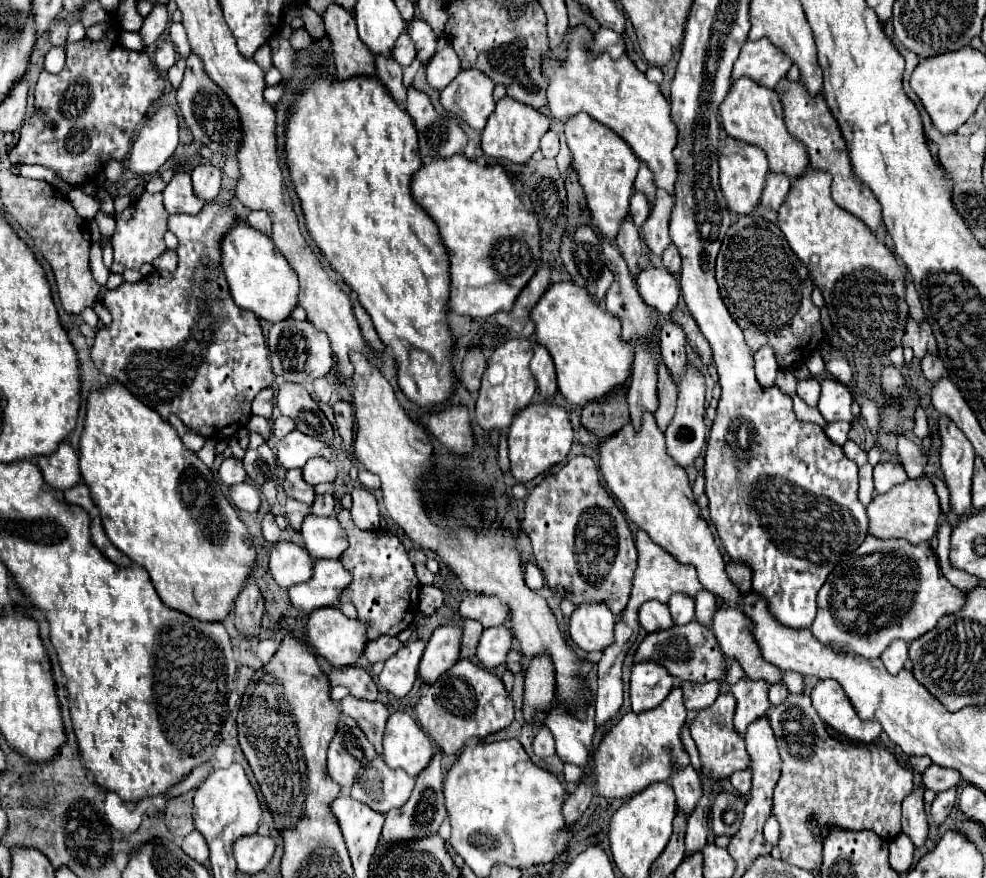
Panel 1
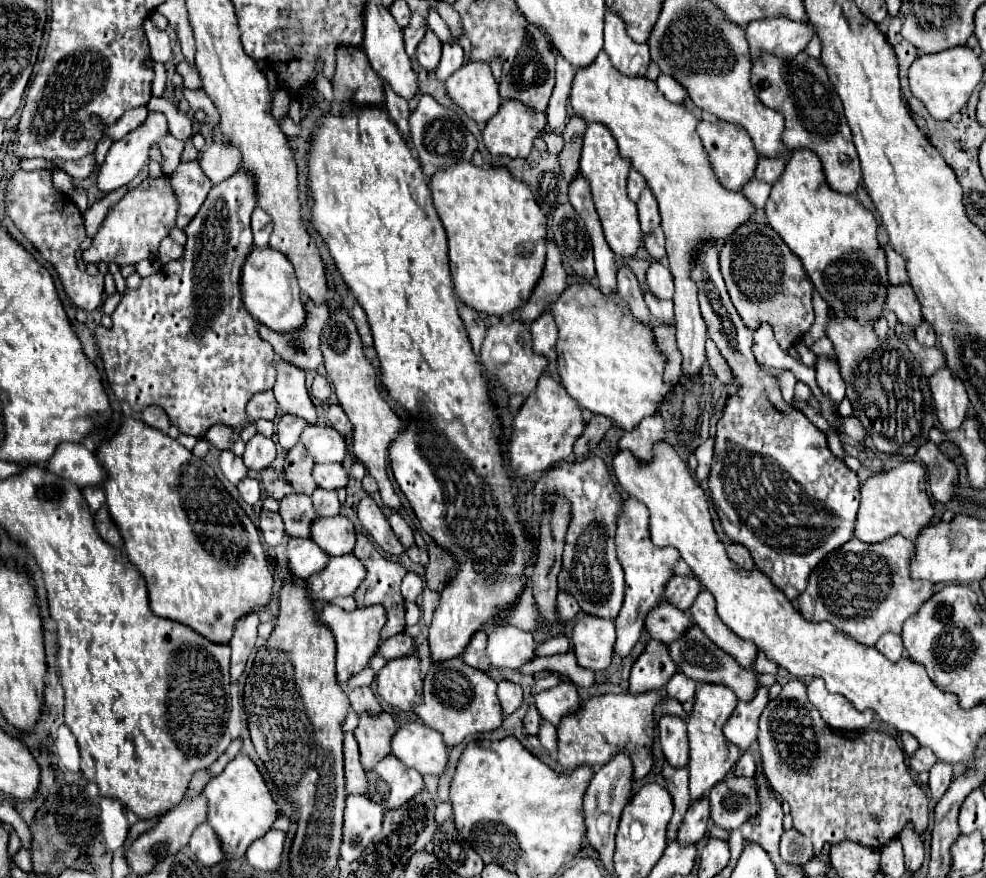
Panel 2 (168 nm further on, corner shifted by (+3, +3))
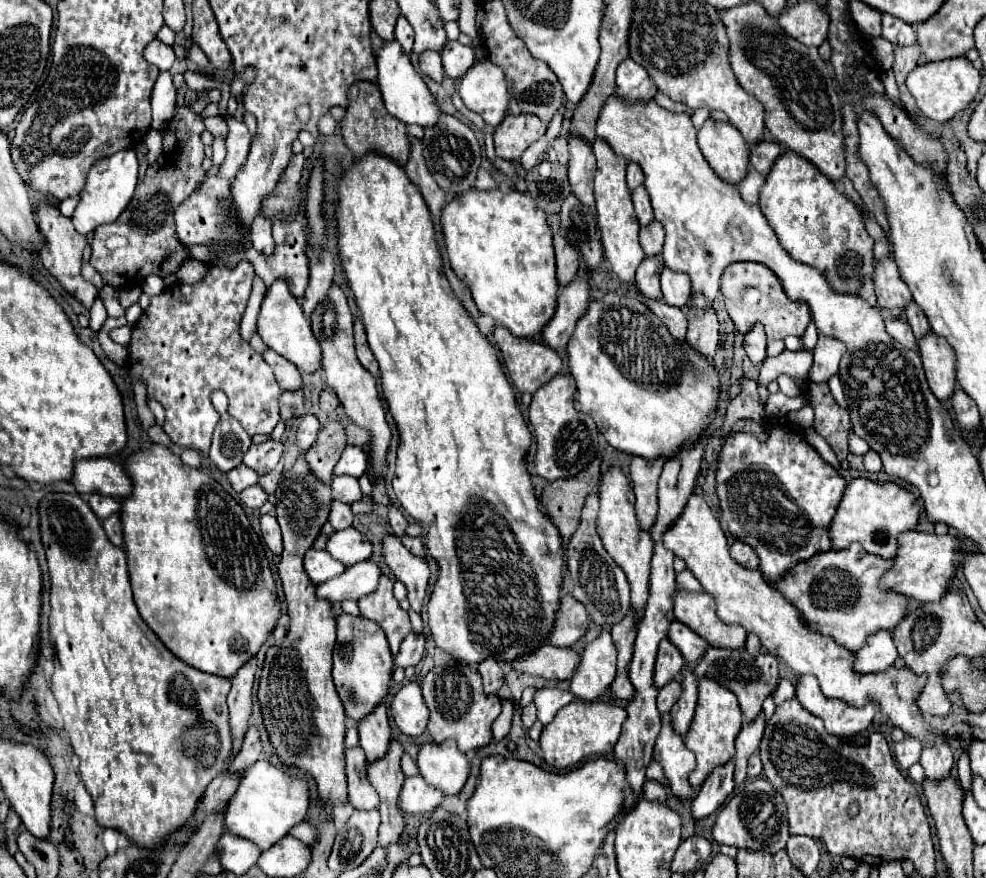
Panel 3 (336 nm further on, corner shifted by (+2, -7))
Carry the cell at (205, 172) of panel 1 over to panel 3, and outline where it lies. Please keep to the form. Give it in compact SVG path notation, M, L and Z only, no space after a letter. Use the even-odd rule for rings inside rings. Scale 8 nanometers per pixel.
M226 115L224 121L228 125L228 139L226 139L228 155L226 155L224 165L220 165L220 169L218 169L218 177L232 181L248 157L252 135L250 135L248 127L244 125L244 121L234 119L232 115Z

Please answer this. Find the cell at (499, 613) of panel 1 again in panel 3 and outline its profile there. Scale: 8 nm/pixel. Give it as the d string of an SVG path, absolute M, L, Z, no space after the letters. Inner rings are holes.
M562 595L560 603L562 603L560 617L556 619L556 625L552 635L548 637L548 643L556 647L570 647L586 635L590 615L586 607L578 603L572 595Z

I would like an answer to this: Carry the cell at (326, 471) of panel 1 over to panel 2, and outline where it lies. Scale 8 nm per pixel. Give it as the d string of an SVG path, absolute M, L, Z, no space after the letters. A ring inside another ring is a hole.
M327 463L313 467L313 479L323 489L339 489L347 485L347 471L341 463Z

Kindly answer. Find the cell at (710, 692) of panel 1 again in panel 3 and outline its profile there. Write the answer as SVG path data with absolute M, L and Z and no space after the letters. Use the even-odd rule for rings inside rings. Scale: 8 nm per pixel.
M676 681L666 683L658 693L658 711L660 713L668 713L672 709L672 705L678 701L680 693L682 693L682 685L680 683L676 683Z

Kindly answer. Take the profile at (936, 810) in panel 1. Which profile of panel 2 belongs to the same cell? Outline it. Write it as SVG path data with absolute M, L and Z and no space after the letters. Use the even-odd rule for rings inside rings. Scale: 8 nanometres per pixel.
M935 763L933 769L929 771L929 791L931 791L931 799L937 803L943 793L949 789L953 781L953 767L947 763Z

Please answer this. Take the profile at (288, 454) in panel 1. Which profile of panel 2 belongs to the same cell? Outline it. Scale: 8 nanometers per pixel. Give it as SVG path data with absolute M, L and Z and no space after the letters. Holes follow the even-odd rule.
M307 425L301 433L301 443L315 463L341 463L345 459L347 443L331 427Z

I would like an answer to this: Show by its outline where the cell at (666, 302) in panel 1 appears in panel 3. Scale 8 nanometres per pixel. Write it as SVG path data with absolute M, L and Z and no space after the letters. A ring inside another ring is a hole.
M664 267L664 271L662 271L662 295L664 295L664 301L668 305L680 307L680 309L686 307L688 299L692 297L688 275L678 273L678 271L668 271L668 267Z

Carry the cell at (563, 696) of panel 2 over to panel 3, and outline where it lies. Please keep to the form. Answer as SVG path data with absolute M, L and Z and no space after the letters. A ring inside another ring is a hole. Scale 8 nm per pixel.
M544 687L544 689L536 689L534 693L534 705L538 707L538 719L544 725L550 723L554 715L572 701L574 701L574 695L558 687Z

